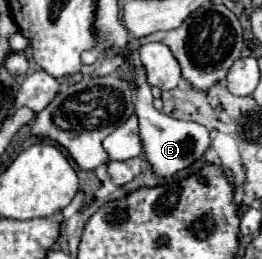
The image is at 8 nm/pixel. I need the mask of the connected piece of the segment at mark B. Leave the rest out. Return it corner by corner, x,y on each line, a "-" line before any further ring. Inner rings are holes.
137,66
137,92
135,94
137,94
135,114
139,116
139,136
143,144
143,158
149,162
155,176
171,178
177,172
189,168
199,158
203,158
205,150
211,144
209,130
197,122
175,120
169,114
155,110
149,84
145,82
145,70
141,70
141,66

